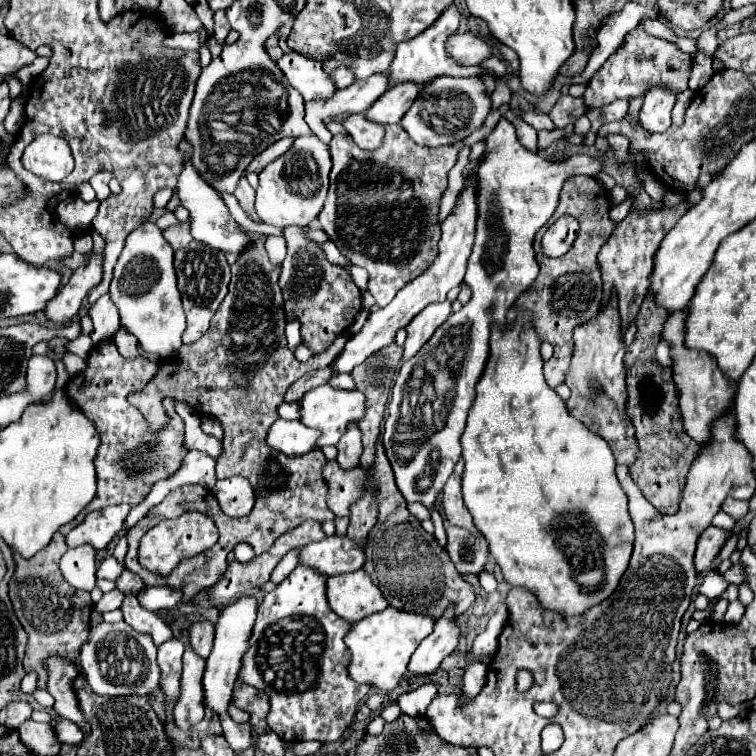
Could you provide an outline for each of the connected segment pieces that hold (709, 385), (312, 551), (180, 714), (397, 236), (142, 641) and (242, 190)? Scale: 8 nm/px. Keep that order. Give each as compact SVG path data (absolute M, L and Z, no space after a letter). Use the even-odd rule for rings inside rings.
M675 311L665 319L661 339L665 339L671 345L671 359L673 359L671 371L673 371L673 381L677 383L685 431L697 443L705 443L709 439L711 423L727 409L732 409L735 385L721 373L717 361L711 355L705 355L703 351L685 351L685 311Z
M331 535L323 541L309 543L301 549L299 563L313 567L325 575L357 571L365 563L365 541L353 543L347 535Z
M184 651L183 670L179 701L175 703L173 717L181 729L189 729L191 725L203 719L203 687L202 677L205 670L205 660L195 651Z
M401 125L385 127L383 145L377 151L365 151L353 143L349 135L333 135L331 145L331 187L325 199L325 207L319 215L321 229L331 237L339 251L353 263L369 273L369 293L375 297L379 307L391 303L393 295L411 283L417 275L433 263L437 257L437 243L441 239L439 205L443 191L447 189L447 173L457 161L457 147L421 147L405 135Z
M107 623L91 627L89 641L81 647L81 671L91 691L97 695L121 697L121 695L143 695L149 697L161 691L161 667L157 665L157 647L153 647L153 639L149 635L141 635L133 631L129 623Z
M241 177L241 181L239 181L239 185L237 185L237 189L235 189L234 195L237 197L239 205L245 209L245 213L249 215L253 222L261 223L261 220L259 217L257 217L257 213L255 213L255 209L253 209L255 191L253 191L253 187L247 183L247 179L245 179L245 177Z

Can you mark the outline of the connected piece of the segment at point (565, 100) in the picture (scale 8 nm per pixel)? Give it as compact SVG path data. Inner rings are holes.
M563 95L563 97L559 97L559 101L549 111L549 117L555 123L555 127L563 127L563 125L575 123L575 119L579 119L585 111L587 111L587 107L585 107L581 97Z

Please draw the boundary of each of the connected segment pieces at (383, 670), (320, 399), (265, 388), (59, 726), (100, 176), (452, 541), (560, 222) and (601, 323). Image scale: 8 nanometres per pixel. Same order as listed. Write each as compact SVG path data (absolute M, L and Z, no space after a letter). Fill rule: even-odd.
M387 607L379 613L373 613L351 627L345 637L345 643L351 651L349 675L357 683L371 683L383 691L391 691L401 675L407 671L409 659L419 647L419 643L433 631L435 619L429 615L419 615L413 611L401 611Z
M321 385L317 389L311 389L309 393L303 395L301 399L301 423L307 427L319 429L323 435L317 441L317 447L325 445L335 445L339 437L347 431L349 423L359 423L361 417L365 415L365 395L357 389L345 391L345 389L335 389L331 385Z
M263 237L257 239L257 243L253 245L251 251L247 251L245 255L241 255L237 259L237 263L231 267L231 283L229 283L229 293L223 299L221 307L217 309L217 313L211 319L211 327L209 331L193 345L183 345L175 357L175 361L161 361L157 375L143 387L143 393L157 393L161 397L173 397L177 401L185 401L197 415L211 415L215 419L221 421L225 437L223 437L223 455L221 459L217 459L217 479L227 479L231 475L243 475L251 481L251 485L255 487L257 493L257 503L253 507L253 511L249 515L241 518L232 518L221 509L219 503L213 495L213 491L209 489L181 489L179 493L171 493L169 497L165 497L165 501L161 501L157 506L143 518L135 527L131 527L131 531L127 531L127 541L129 541L129 551L125 555L125 567L133 573L137 573L145 585L167 585L173 587L177 591L183 593L181 601L193 601L195 605L203 605L203 607L211 607L211 603L205 599L205 593L199 593L199 587L209 587L221 579L222 573L227 568L227 555L233 545L237 543L249 543L255 551L255 555L261 555L265 551L269 551L269 547L285 533L291 531L293 527L313 519L313 521L327 521L327 519L335 519L335 515L327 509L325 505L325 495L327 495L327 485L321 477L321 469L326 464L327 459L321 449L313 451L301 456L281 455L279 451L273 451L273 447L269 447L265 443L265 435L269 431L269 427L279 419L277 407L283 403L285 391L291 387L291 383L295 383L299 377L303 377L305 373L325 367L329 365L345 347L349 333L345 331L341 337L337 337L337 341L323 353L313 355L307 363L301 363L295 359L295 355L287 349L287 339L285 339L285 313L283 313L283 297L281 297L281 287L277 283L279 279L279 267L271 265L267 259L267 251L263 249ZM187 511L199 511L199 513L211 513L211 519L214 519L219 532L219 539L209 551L203 551L201 555L195 555L193 559L181 559L181 563L171 571L171 575L157 575L147 571L145 567L141 567L139 559L137 559L137 549L139 549L140 541L143 535L149 531L157 523L165 521L165 519L177 519L179 515L187 513Z
M55 715L57 721L55 721L55 731L57 731L57 737L63 741L63 743L79 743L81 737L83 737L83 731L75 725L75 723L69 723L69 719L61 719L61 715Z
M101 171L95 174L90 179L90 184L93 187L96 198L102 202L108 198L111 194L111 190L109 188L109 181L113 178L113 175L108 171Z
M459 461L453 469L453 475L449 477L449 481L445 483L441 495L439 495L439 503L441 503L441 515L443 515L443 525L447 531L447 553L451 557L451 561L455 563L457 571L461 575L469 575L475 573L479 575L485 569L487 563L487 543L483 539L483 535L475 529L469 511L463 505L461 499L461 475L463 475L463 463Z
M561 217L557 219L543 235L541 239L541 249L543 249L543 255L547 257L561 257L565 255L575 237L577 237L577 231L579 231L579 223L575 217Z
M615 295L593 321L573 331L573 341L575 341L575 351L565 379L565 383L571 389L571 397L567 399L569 413L581 423L585 423L591 431L607 439L617 463L633 465L637 459L637 437L635 437L635 427L627 417L629 393L625 383L625 365L623 365L625 343L621 341L621 321Z

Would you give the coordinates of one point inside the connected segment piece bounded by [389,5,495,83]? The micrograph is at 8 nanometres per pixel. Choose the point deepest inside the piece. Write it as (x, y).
(424, 57)

